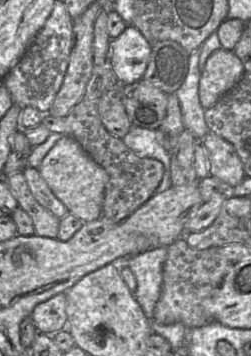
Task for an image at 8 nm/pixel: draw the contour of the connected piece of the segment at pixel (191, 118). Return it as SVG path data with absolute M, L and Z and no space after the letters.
M213 32L202 46L189 54L189 68L184 82L175 93L179 99L183 124L196 138L203 139L209 132L204 118L205 109L199 98L202 70L210 54L222 48L218 35Z

